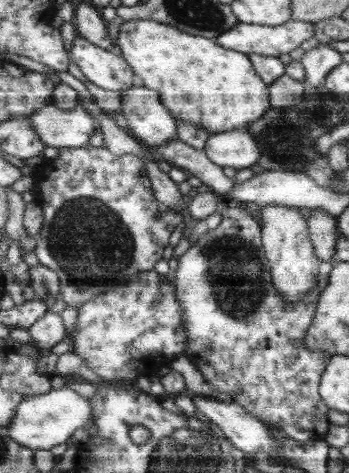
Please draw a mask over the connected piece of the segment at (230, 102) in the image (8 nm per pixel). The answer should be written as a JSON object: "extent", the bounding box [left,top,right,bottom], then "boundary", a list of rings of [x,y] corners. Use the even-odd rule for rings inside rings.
{"extent":[116,19,270,135],"boundary":[[[133,19],[120,24],[116,45],[119,45],[119,49],[121,49],[121,56],[133,70],[135,77],[137,77],[137,82],[146,88],[157,90],[157,93],[160,95],[161,103],[169,110],[169,113],[174,118],[185,120],[185,122],[191,122],[193,126],[199,126],[203,128],[203,130],[209,131],[209,135],[243,128],[243,125],[247,125],[249,122],[253,122],[261,118],[261,116],[263,116],[263,114],[265,114],[267,109],[270,107],[268,85],[263,83],[261,77],[257,75],[253,64],[248,59],[248,55],[223,47],[221,44],[215,42],[214,39],[187,34],[175,27],[159,23],[151,19]]]}

